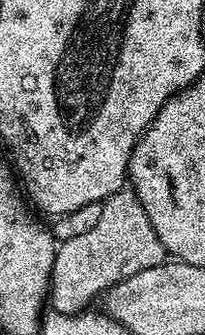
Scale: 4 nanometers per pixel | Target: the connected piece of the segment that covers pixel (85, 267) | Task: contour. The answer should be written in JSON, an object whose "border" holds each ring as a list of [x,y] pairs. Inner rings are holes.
{"border":[[[131,189],[119,190],[100,207],[98,224],[74,240],[59,243],[50,279],[50,306],[55,313],[79,315],[92,298],[151,266],[161,265],[166,251],[142,204]]]}

